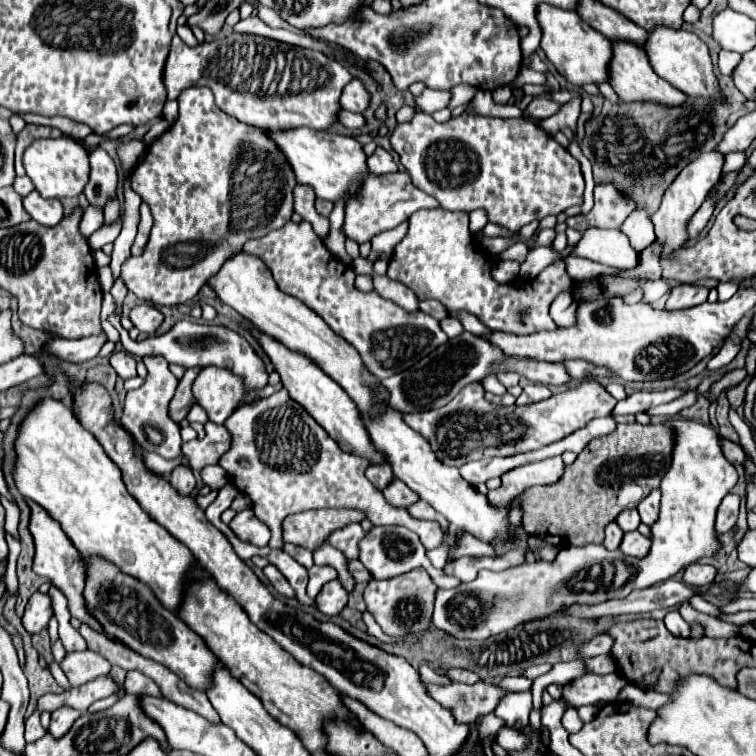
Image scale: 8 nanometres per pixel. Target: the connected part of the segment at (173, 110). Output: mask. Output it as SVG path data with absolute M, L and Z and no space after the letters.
M167 100L163 108L163 117L169 123L174 123L178 118L179 106L177 100Z

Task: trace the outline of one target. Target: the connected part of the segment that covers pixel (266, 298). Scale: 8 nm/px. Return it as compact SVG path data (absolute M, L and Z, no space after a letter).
M240 252L234 258L230 258L228 262L224 262L220 272L214 274L208 280L208 284L216 290L218 298L224 304L232 306L238 314L248 318L258 330L262 330L264 334L270 334L272 338L282 342L286 348L312 358L312 362L324 374L328 374L338 386L342 386L342 390L354 400L354 404L358 406L358 412L362 416L366 416L372 410L372 406L382 408L384 402L388 402L388 390L380 384L378 378L374 378L374 374L370 374L366 370L364 362L360 360L358 350L354 350L354 346L350 346L350 342L346 342L342 336L338 336L302 300L282 292L278 288L278 284L274 282L268 266L260 258Z

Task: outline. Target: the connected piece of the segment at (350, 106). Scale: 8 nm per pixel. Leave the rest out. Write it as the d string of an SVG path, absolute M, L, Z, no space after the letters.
M352 78L342 90L342 108L350 112L364 112L370 106L370 92L364 88L364 84L358 78Z

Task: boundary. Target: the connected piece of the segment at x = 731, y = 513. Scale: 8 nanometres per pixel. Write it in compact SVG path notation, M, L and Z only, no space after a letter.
M728 494L722 500L722 504L718 508L718 516L716 516L716 530L718 530L718 534L728 532L736 524L738 504L740 504L740 496L736 496L736 494Z

